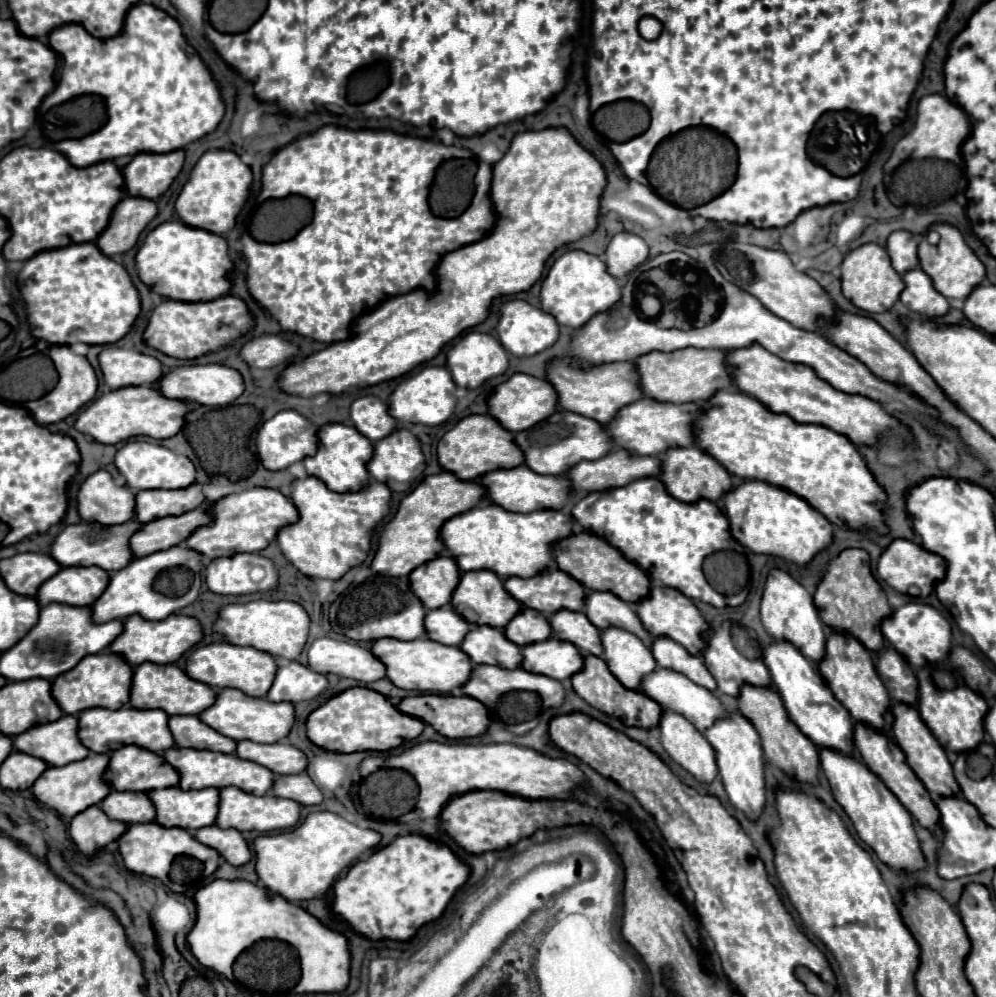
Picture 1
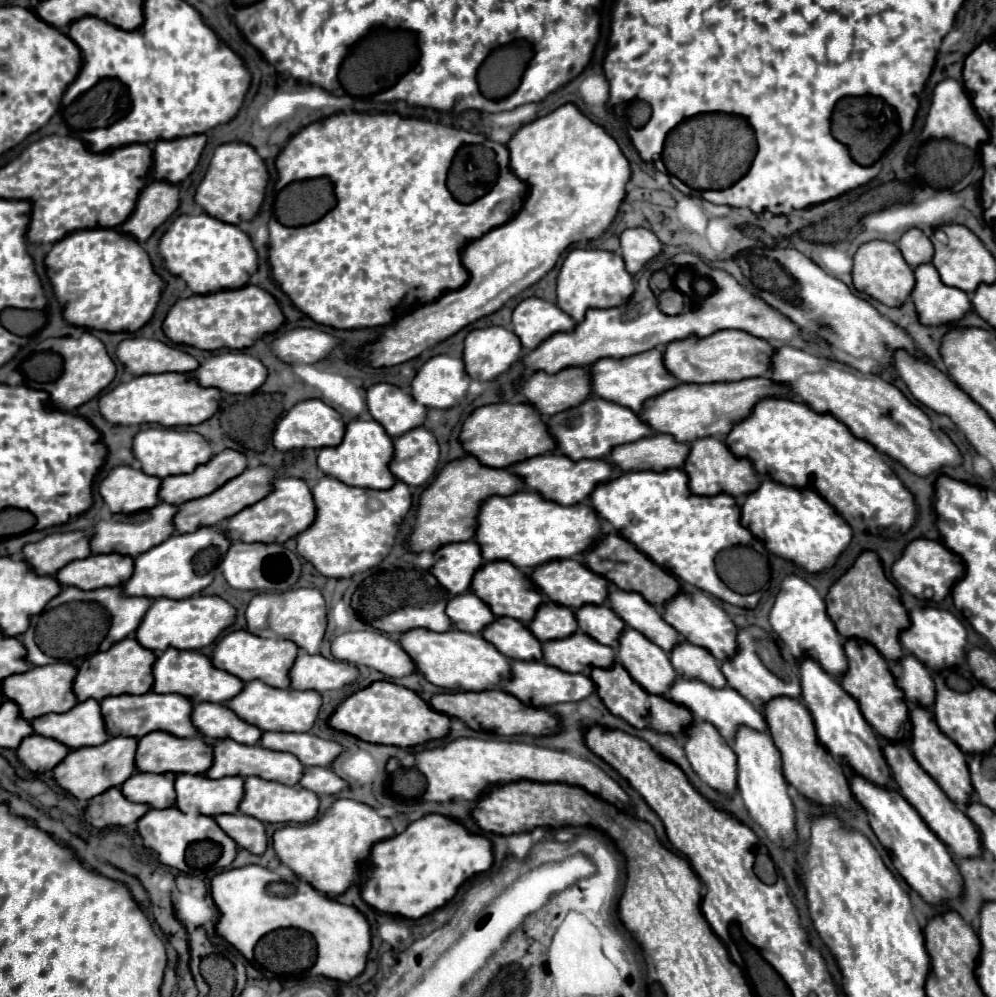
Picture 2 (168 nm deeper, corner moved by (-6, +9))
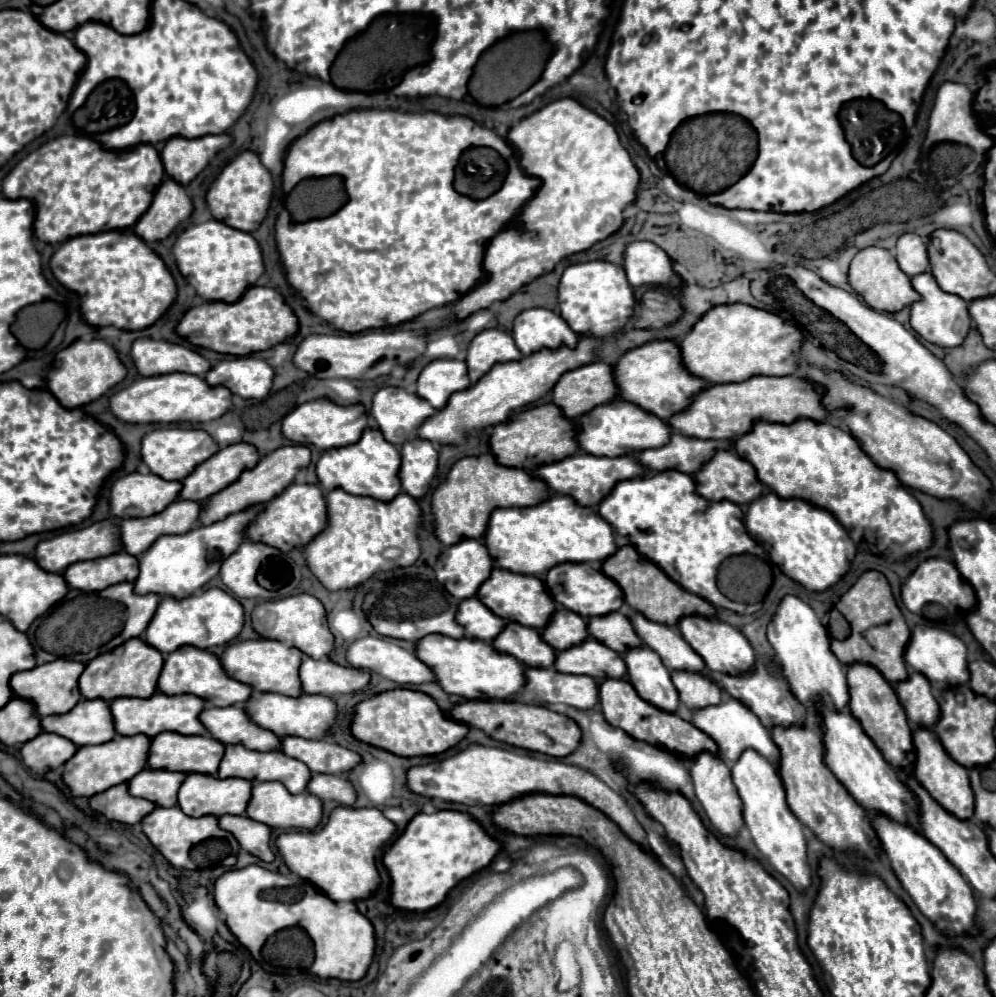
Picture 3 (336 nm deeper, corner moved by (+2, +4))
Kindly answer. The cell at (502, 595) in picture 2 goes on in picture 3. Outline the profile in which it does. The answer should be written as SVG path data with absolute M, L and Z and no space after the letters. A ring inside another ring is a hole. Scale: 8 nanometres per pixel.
M497 567L491 571L491 577L481 585L477 597L495 615L509 619L509 621L517 621L517 623L527 625L527 627L535 627L535 629L545 629L545 625L549 623L549 619L555 611L555 601L539 577L519 575L519 573L511 573L511 571L497 569Z

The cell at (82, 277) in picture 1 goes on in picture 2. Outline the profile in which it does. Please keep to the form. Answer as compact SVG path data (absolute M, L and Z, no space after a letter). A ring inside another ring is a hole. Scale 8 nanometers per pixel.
M113 228L71 232L53 244L43 262L65 322L87 330L139 330L151 320L163 290L147 252L131 236Z

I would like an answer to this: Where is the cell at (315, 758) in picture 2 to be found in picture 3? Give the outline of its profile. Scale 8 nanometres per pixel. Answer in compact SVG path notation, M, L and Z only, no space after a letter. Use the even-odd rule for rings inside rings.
M283 737L281 751L293 759L303 761L313 773L343 775L361 763L361 755L337 743L309 741L303 737Z

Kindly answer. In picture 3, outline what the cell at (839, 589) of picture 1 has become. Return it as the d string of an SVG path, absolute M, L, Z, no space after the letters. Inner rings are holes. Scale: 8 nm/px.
M867 571L863 573L857 583L839 599L835 605L839 613L849 621L851 625L851 635L845 641L831 641L831 651L843 665L853 665L853 663L867 663L875 669L881 671L881 675L889 683L899 683L909 677L907 665L903 661L903 651L907 647L907 641L911 637L911 631L905 623L905 617L901 615L891 587L879 571Z

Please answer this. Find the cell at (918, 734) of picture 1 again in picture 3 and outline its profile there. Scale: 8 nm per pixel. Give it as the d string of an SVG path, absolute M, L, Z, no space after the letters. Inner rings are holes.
M917 729L913 733L913 741L915 741L915 749L917 749L917 761L915 761L915 779L919 781L919 785L943 807L947 809L951 815L955 815L957 819L971 819L973 817L973 809L975 809L975 797L969 785L969 773L963 765L955 763L947 751L943 749L943 745L939 743L939 739L935 737L935 733L931 729Z

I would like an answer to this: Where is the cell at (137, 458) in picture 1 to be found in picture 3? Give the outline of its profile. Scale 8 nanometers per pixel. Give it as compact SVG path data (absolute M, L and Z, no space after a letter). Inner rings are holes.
M167 427L167 429L155 429L143 437L141 455L143 461L149 465L151 473L169 479L169 481L183 481L199 463L209 459L219 451L219 445L213 441L209 433L203 429L181 429L181 427Z

